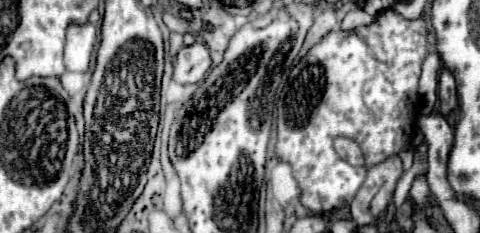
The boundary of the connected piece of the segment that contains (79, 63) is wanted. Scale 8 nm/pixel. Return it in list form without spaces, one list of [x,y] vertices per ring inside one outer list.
[[[86,22],[84,26],[68,26],[66,34],[66,50],[64,50],[64,64],[70,72],[86,72],[90,66],[90,56],[96,42],[96,28],[94,24]]]

